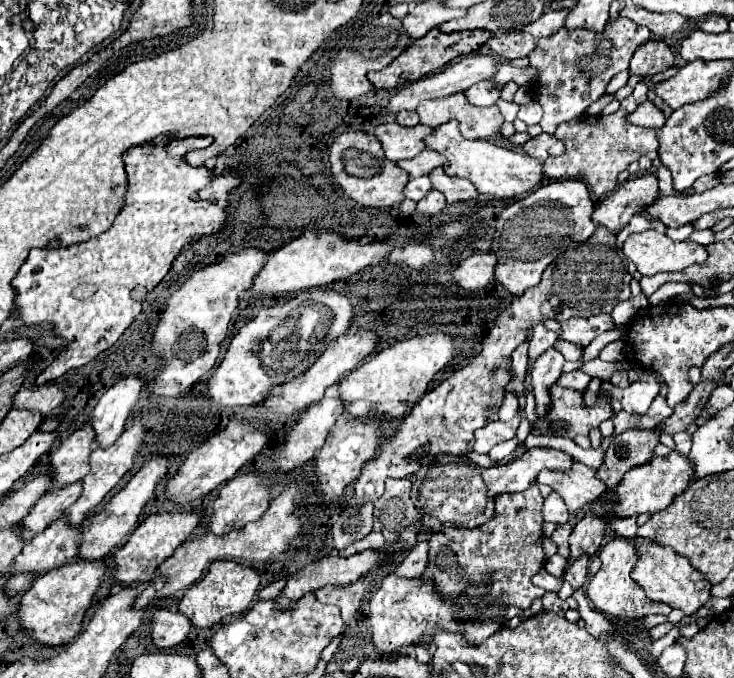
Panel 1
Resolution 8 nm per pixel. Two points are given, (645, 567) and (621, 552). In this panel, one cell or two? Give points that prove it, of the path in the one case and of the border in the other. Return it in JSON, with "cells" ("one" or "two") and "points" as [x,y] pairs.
{"cells":"two","points":[[627,539],[628,544],[633,545],[637,554],[637,562],[631,573],[632,580],[641,586],[641,591],[644,591],[650,600],[663,603]]}

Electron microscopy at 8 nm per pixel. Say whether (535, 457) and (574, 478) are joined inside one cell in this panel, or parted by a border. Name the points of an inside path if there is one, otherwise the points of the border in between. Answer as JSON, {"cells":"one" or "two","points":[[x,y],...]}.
{"cells":"two","points":[[537,483],[538,474],[543,469],[554,469],[560,472],[565,472],[567,469],[570,469],[572,467],[572,464],[575,461]]}

